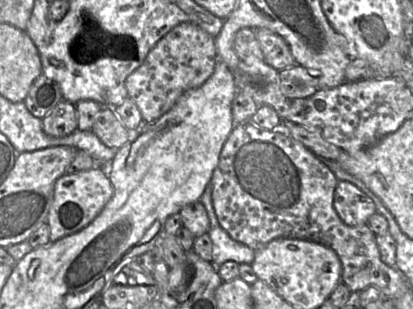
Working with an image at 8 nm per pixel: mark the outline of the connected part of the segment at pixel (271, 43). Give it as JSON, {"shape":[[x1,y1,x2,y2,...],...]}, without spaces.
{"shape":[[266,28,250,29,254,30,264,55,264,60,268,65,277,71,296,65,289,45,280,35]]}

